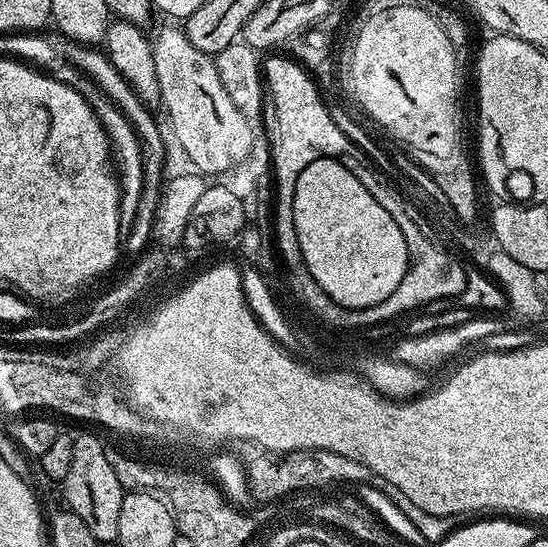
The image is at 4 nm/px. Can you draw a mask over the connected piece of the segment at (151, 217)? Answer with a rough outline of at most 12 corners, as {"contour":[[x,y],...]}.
{"contour":[[102,51],[89,76],[133,125],[144,184],[125,248],[154,233],[165,183],[165,134]]}

